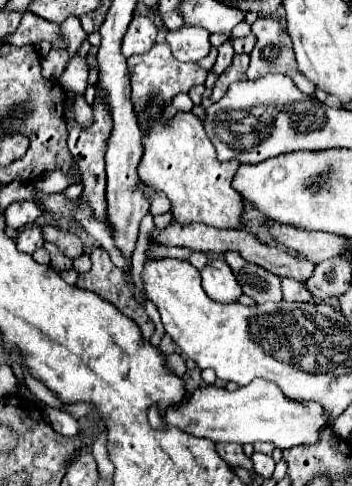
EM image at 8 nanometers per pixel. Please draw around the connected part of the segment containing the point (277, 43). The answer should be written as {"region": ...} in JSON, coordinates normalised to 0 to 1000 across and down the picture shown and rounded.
{"region":[[[733,37],[716,49],[716,66],[727,70],[733,86],[710,111],[710,136],[699,144],[705,165],[727,165],[767,148],[813,152],[835,165],[847,185],[886,198],[898,177],[847,144],[835,123],[835,103],[824,74],[778,37]]]}

